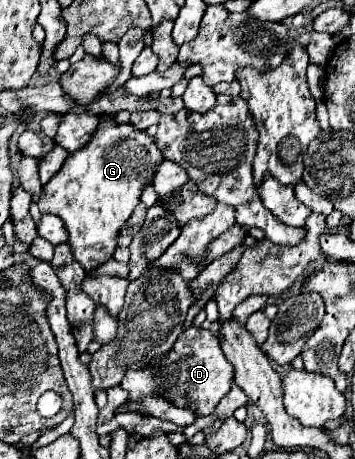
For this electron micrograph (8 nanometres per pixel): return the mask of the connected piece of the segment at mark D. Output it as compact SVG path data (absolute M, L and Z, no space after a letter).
M188 328L176 340L174 348L168 352L164 364L160 364L158 370L154 366L148 366L144 370L128 370L120 386L130 392L132 402L140 402L150 394L162 394L170 402L174 402L178 408L184 408L190 402L198 404L196 416L202 416L202 414L214 412L222 396L230 392L232 380L234 380L234 368L226 360L218 338L210 330Z

